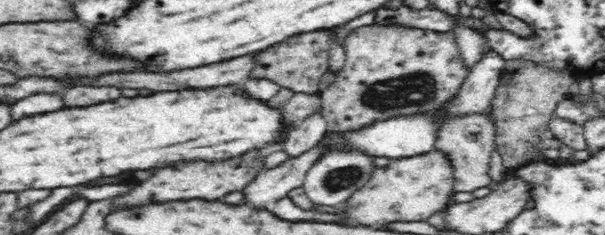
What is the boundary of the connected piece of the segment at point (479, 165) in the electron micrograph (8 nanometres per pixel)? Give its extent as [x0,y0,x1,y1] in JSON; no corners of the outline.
[435,111,495,193]

